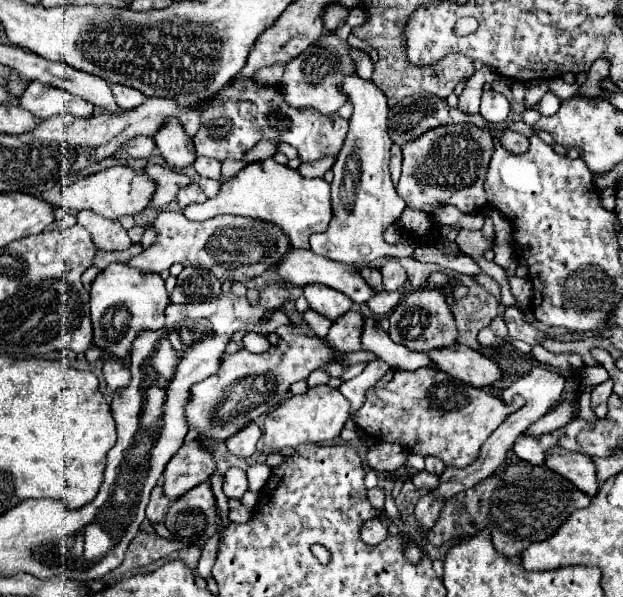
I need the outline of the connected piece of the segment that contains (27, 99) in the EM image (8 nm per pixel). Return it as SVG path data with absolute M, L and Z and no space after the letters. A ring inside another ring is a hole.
M30 82L20 98L20 106L24 110L30 110L34 118L46 120L58 114L72 114L86 118L92 114L94 106L82 98L76 98L62 88L44 86L40 82Z

